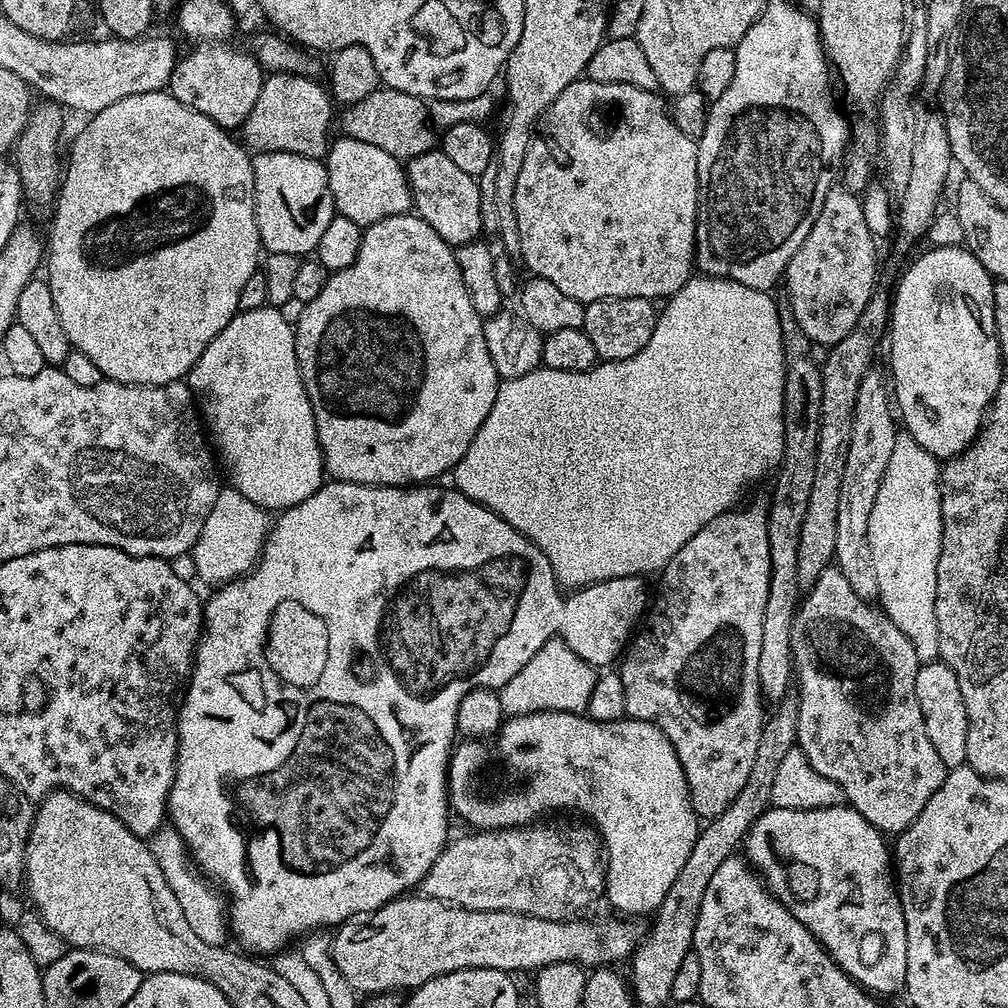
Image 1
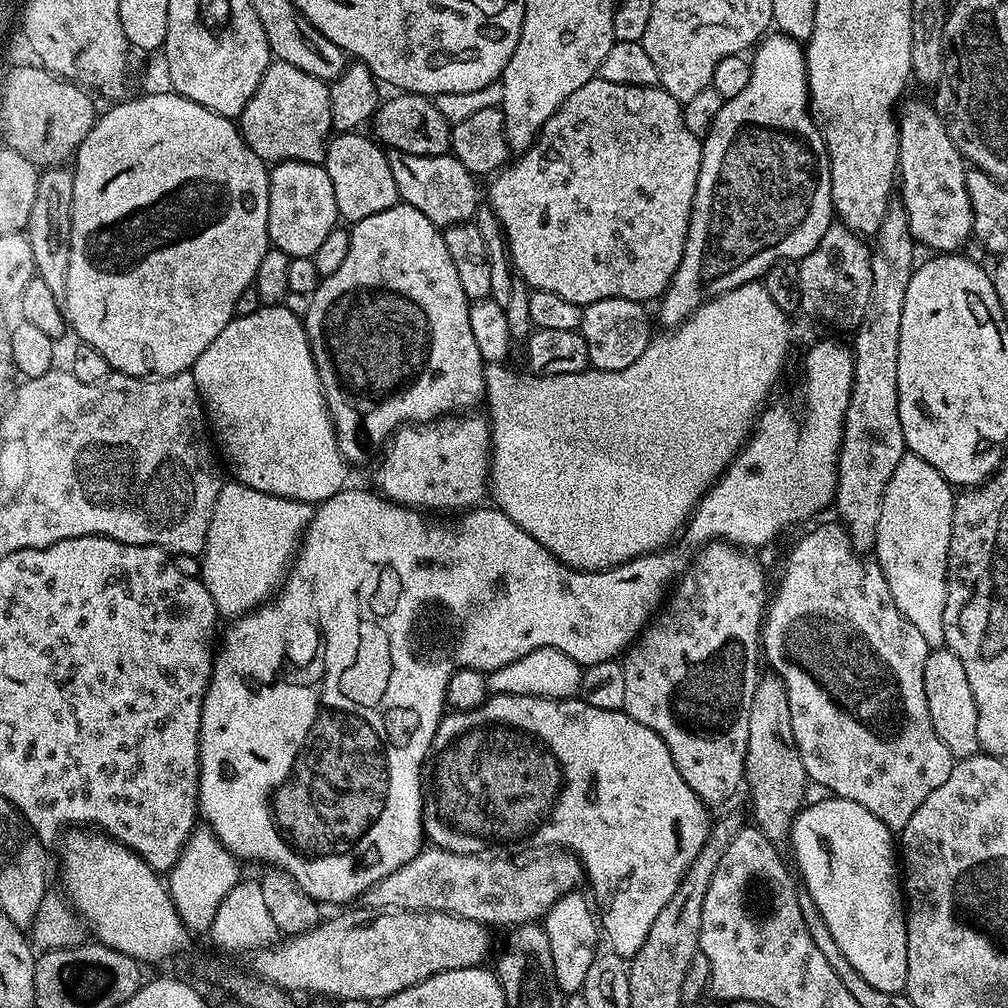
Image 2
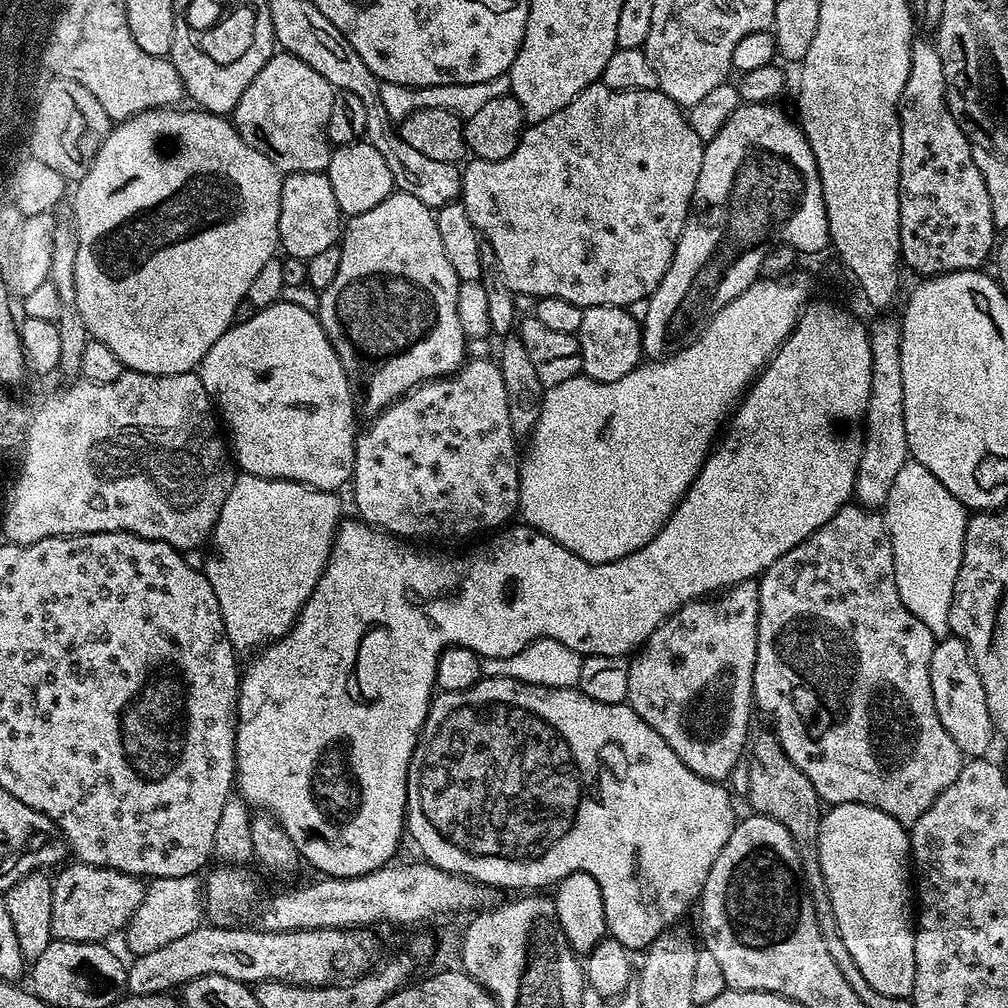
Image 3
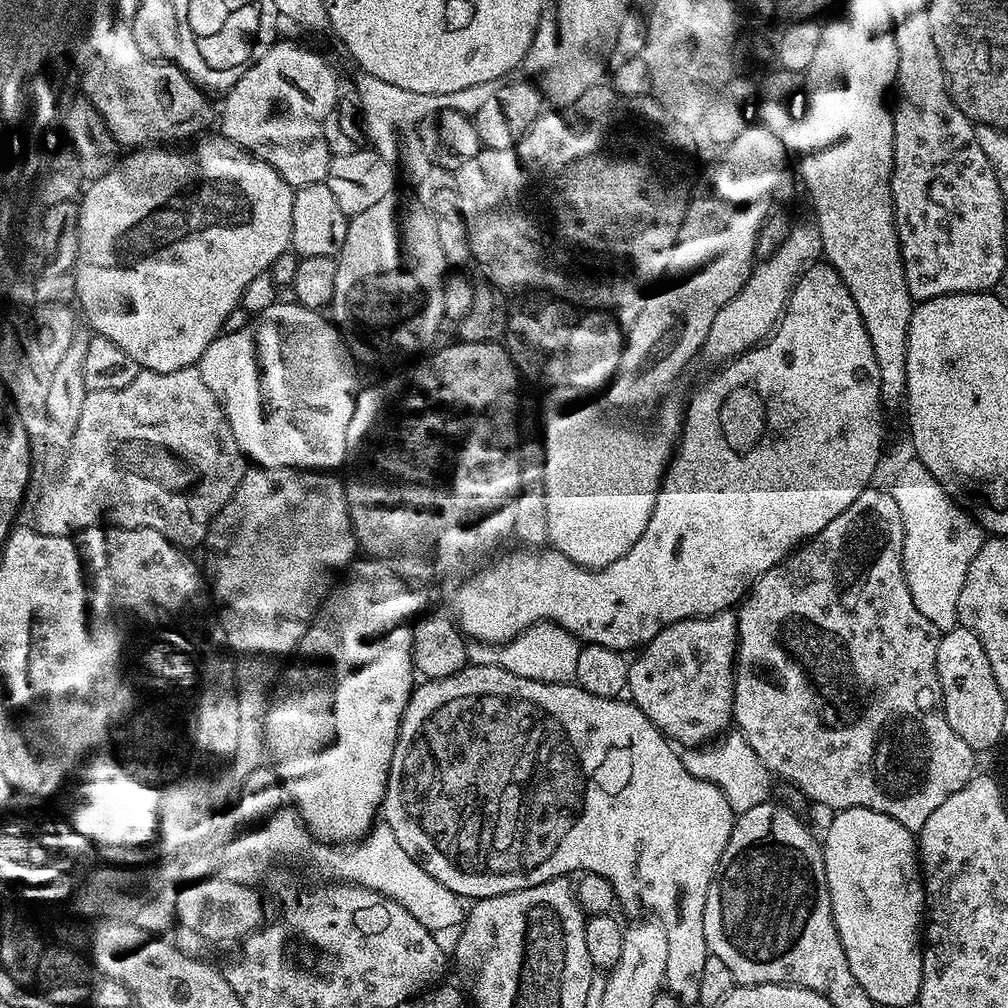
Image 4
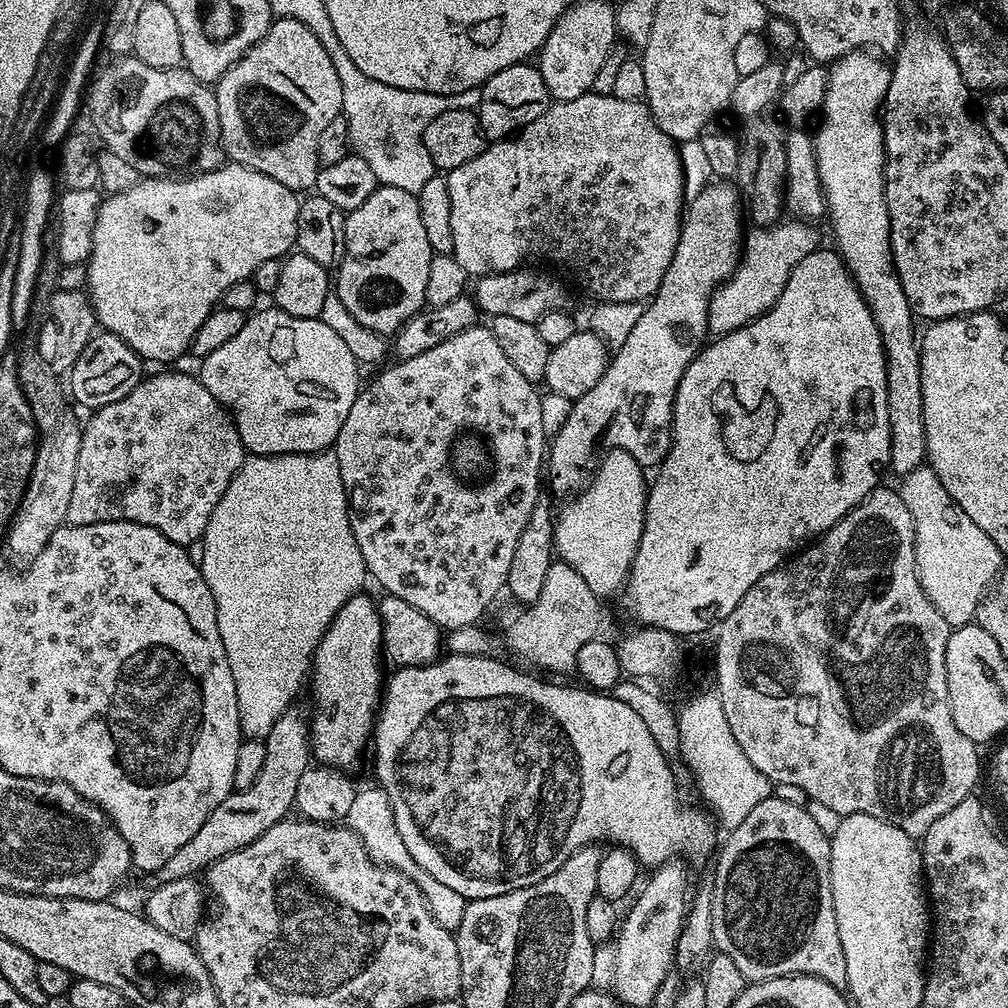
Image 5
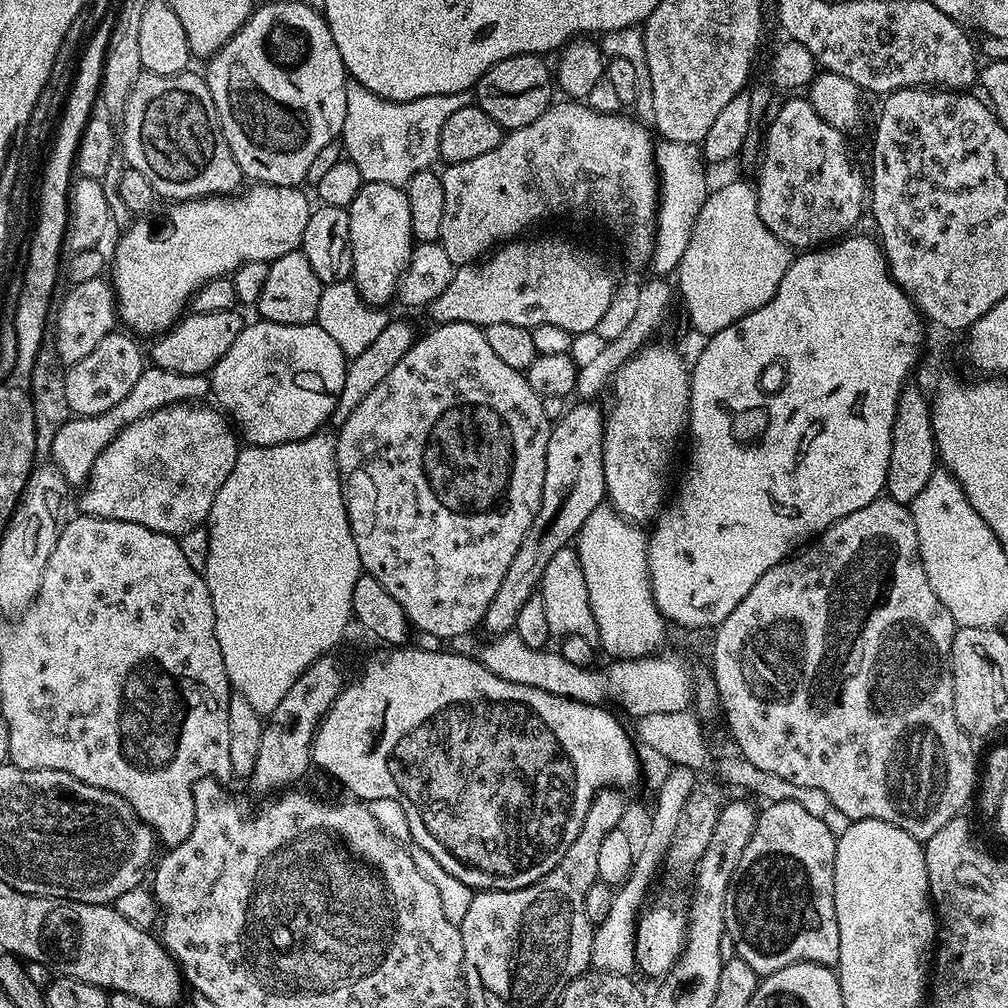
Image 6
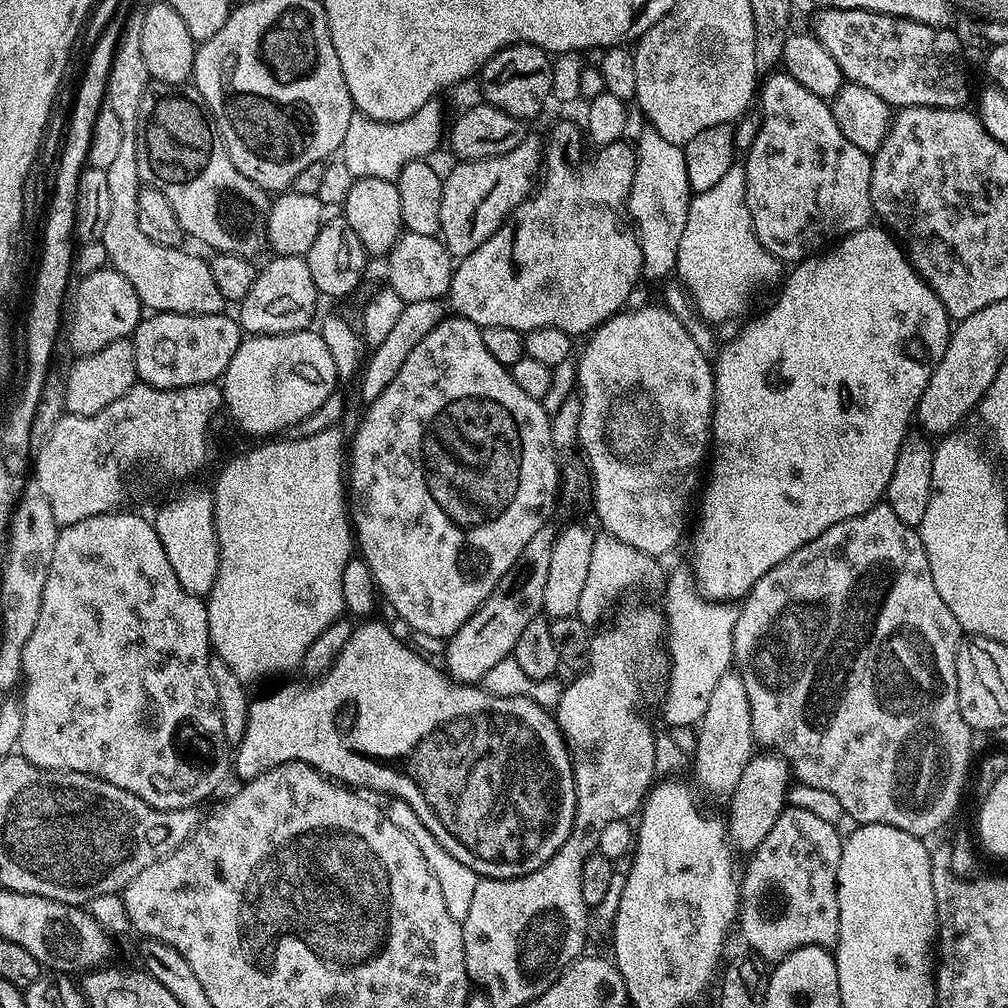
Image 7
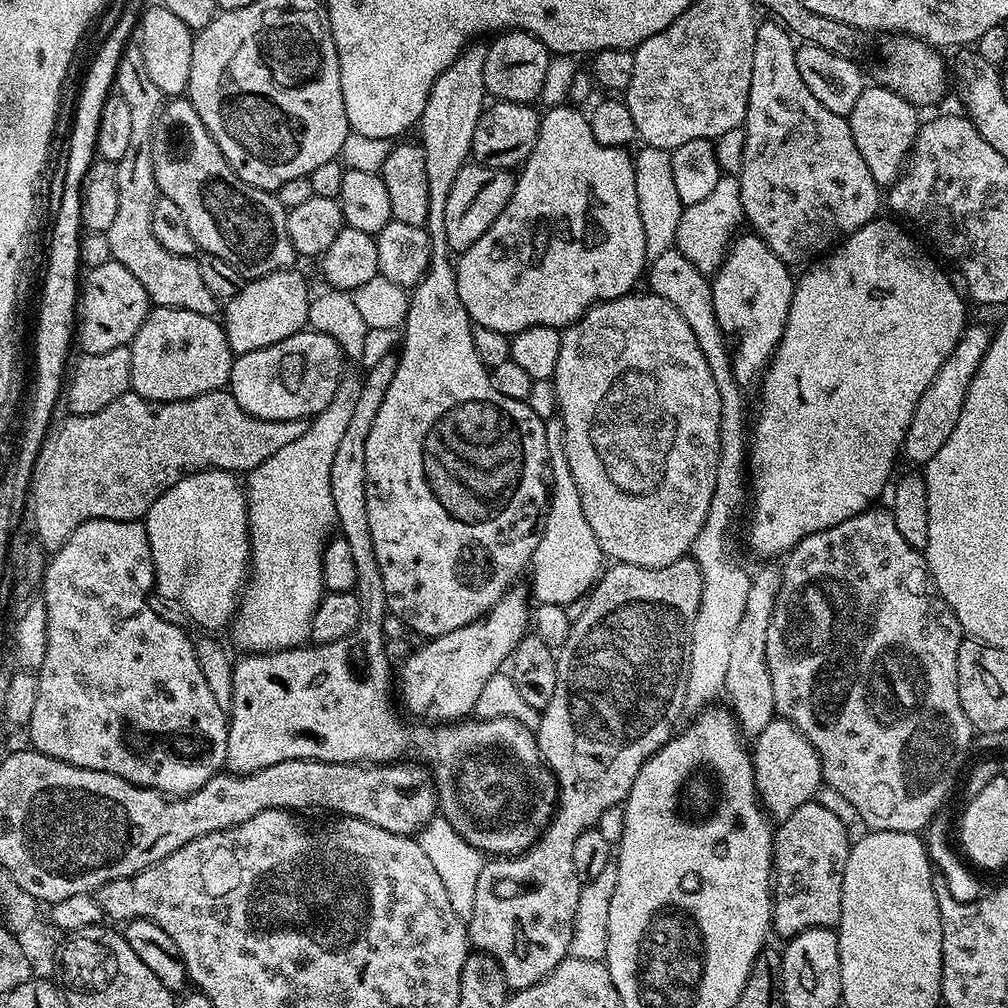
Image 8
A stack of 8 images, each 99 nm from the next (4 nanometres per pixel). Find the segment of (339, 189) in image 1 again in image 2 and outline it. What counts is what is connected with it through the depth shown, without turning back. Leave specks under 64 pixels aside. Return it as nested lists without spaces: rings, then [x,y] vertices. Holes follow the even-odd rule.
[[[359,131],[336,134],[328,141],[328,153],[324,159],[324,169],[330,174],[330,182],[334,182],[334,202],[338,202],[338,210],[343,219],[355,222],[362,218],[370,218],[370,214],[382,214],[382,210],[390,210],[400,200],[398,186],[394,186],[394,174],[390,174],[388,152],[375,139],[360,136]]]

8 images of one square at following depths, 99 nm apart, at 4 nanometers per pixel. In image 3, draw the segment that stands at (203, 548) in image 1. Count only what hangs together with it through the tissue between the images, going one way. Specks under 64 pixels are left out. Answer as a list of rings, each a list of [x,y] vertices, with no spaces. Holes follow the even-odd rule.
[[[247,474],[237,475],[232,484],[230,494],[220,511],[220,517],[214,529],[214,544],[216,540],[216,556],[208,560],[208,565],[202,568],[205,576],[208,577],[210,586],[214,590],[214,598],[218,598],[218,610],[222,610],[222,622],[226,626],[226,634],[230,638],[233,649],[252,648],[272,643],[284,636],[296,619],[300,617],[300,611],[305,602],[310,598],[310,594],[316,589],[316,583],[320,580],[320,575],[324,573],[324,565],[328,556],[332,553],[332,540],[336,537],[336,530],[342,523],[340,516],[340,500],[336,492],[323,492],[317,488],[311,488],[305,484],[299,484],[293,480],[271,480],[261,476],[250,476]]]

